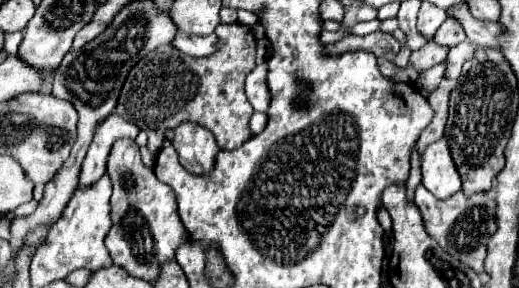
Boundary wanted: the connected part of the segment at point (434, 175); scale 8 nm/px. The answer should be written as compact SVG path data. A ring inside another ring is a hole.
M437 140L421 154L423 186L437 198L449 198L461 190L461 178L455 170L447 142Z

